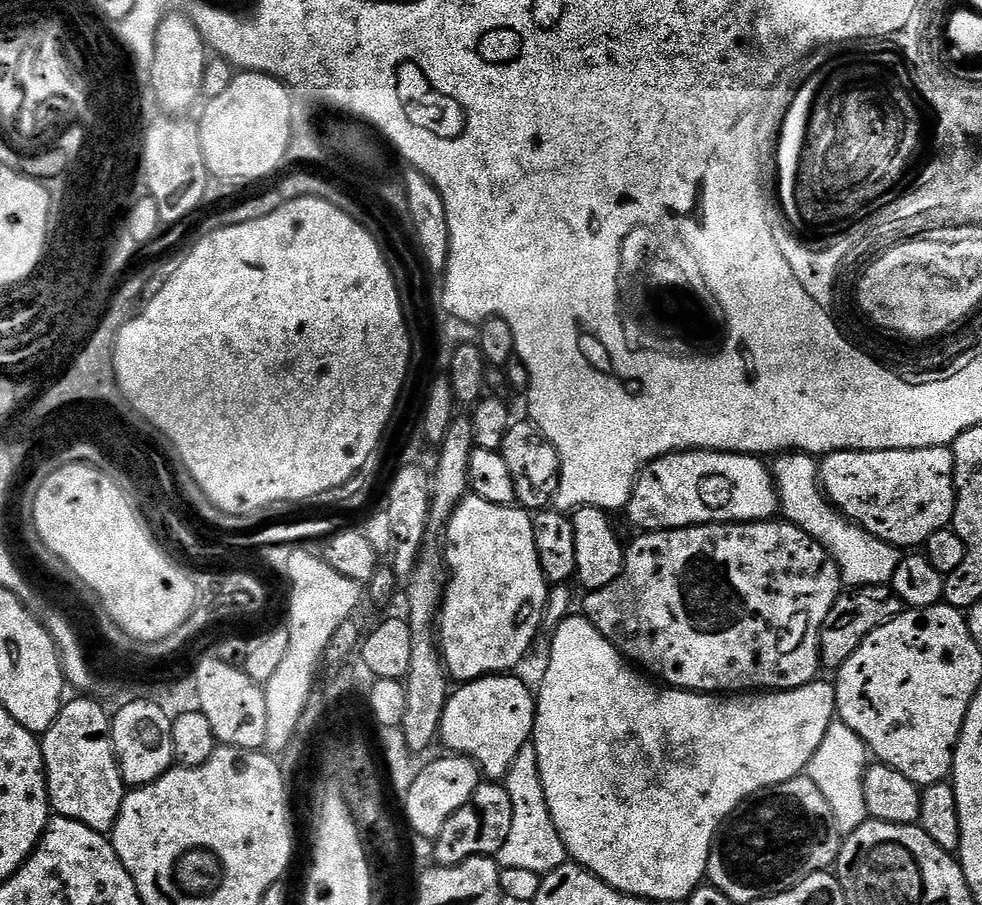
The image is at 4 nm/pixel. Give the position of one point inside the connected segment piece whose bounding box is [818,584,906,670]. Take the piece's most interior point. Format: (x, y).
(857, 612)

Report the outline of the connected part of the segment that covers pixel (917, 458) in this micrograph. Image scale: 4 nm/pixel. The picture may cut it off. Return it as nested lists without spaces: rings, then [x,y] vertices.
[[[951,447],[899,448],[877,452],[830,452],[819,461],[820,487],[840,513],[853,524],[901,550],[919,549],[938,530],[952,523],[956,505],[954,458]]]

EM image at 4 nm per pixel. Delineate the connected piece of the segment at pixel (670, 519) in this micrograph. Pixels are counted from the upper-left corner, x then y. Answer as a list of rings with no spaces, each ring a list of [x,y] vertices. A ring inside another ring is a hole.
[[[693,450],[690,452],[671,452],[657,460],[651,460],[647,466],[640,471],[640,477],[632,488],[632,497],[628,499],[626,515],[634,527],[644,532],[668,532],[671,528],[693,528],[696,524],[753,524],[756,520],[771,520],[777,515],[780,499],[776,493],[776,484],[772,480],[772,470],[767,463],[763,464],[761,457],[747,452],[706,452]]]

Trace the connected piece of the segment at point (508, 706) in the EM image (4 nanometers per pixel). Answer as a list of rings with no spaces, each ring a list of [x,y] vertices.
[[[516,674],[483,676],[459,685],[451,693],[444,707],[440,723],[439,743],[445,744],[452,754],[469,756],[480,767],[489,781],[500,782],[518,750],[532,739],[532,727],[536,721],[536,696],[516,677]]]

